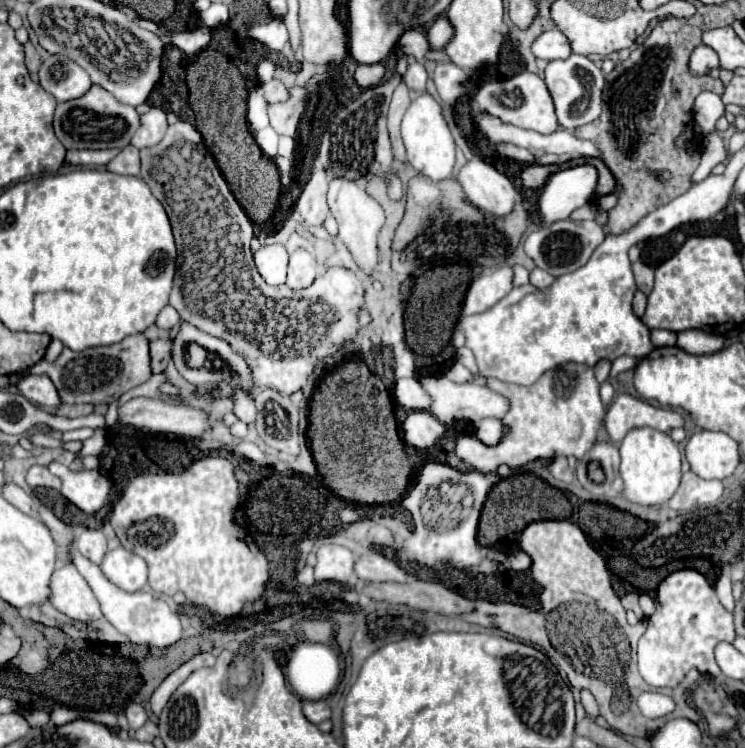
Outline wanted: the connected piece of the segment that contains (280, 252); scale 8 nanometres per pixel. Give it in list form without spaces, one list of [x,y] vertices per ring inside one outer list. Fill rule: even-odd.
[[[267,245],[255,253],[255,265],[269,285],[283,285],[287,273],[287,251],[283,245]]]

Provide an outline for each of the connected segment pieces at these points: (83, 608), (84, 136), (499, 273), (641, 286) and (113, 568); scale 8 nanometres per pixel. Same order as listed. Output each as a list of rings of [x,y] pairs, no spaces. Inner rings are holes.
[[[61,565],[59,569],[55,569],[49,589],[49,601],[53,603],[53,607],[69,615],[71,619],[89,623],[101,617],[99,601],[95,599],[83,575],[73,565]]]
[[[93,85],[83,97],[57,105],[55,133],[65,149],[121,149],[139,127],[139,115],[133,107],[119,103],[103,87]]]
[[[507,265],[495,269],[493,273],[479,275],[465,295],[459,319],[487,311],[497,301],[501,301],[511,289],[513,289],[513,269]]]
[[[639,261],[639,263],[633,263],[633,273],[635,273],[637,289],[643,291],[645,295],[649,295],[653,289],[653,269]]]
[[[123,547],[105,553],[101,561],[101,571],[111,583],[119,585],[119,589],[129,593],[141,591],[147,585],[145,561],[131,551],[125,551]]]

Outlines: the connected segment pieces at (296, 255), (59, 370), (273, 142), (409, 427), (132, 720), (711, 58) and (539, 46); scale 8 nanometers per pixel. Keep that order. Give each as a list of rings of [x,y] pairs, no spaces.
[[[297,249],[289,257],[289,275],[287,275],[287,285],[291,289],[303,289],[309,287],[319,273],[319,263],[311,253],[305,249]]]
[[[139,333],[125,337],[121,343],[109,347],[93,347],[81,353],[63,349],[55,361],[39,361],[29,369],[29,373],[49,375],[55,383],[63,403],[111,403],[119,399],[125,391],[133,389],[131,385],[141,385],[149,379],[149,341]]]
[[[267,127],[267,129],[261,129],[261,131],[257,131],[257,133],[253,133],[255,135],[255,141],[259,143],[259,147],[261,147],[261,151],[267,155],[267,157],[275,157],[277,155],[277,133],[271,129],[271,127]]]
[[[413,411],[407,415],[403,431],[405,431],[405,443],[417,449],[431,449],[445,433],[445,427],[431,413]]]
[[[127,705],[127,709],[125,709],[125,717],[127,717],[131,729],[139,729],[139,727],[143,727],[143,725],[147,723],[147,719],[149,719],[149,715],[147,715],[147,711],[145,711],[143,705]]]
[[[699,45],[699,47],[693,51],[691,61],[689,61],[691,73],[695,73],[695,75],[705,75],[705,73],[709,73],[709,69],[713,69],[713,67],[719,67],[719,57],[717,57],[717,53],[715,53],[711,47],[707,47],[707,45]]]
[[[559,29],[545,31],[537,41],[533,43],[533,55],[545,61],[555,61],[555,59],[567,59],[571,55],[571,47],[567,37]]]

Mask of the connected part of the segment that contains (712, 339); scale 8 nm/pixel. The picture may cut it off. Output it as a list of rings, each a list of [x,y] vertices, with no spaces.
[[[689,329],[689,331],[681,331],[679,339],[677,339],[677,347],[681,347],[683,351],[691,353],[691,355],[707,355],[707,353],[715,353],[719,349],[723,349],[725,339],[721,335],[711,335],[699,329]]]

